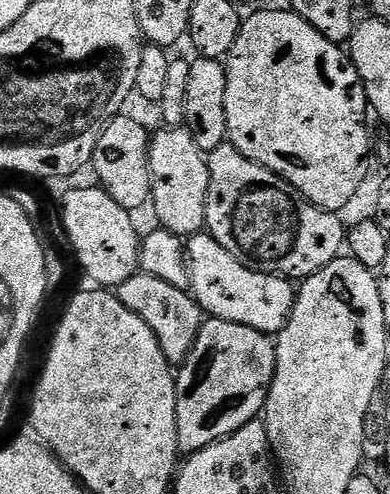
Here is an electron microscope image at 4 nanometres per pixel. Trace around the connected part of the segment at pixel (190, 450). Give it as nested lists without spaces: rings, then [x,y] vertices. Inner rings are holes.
[[[204,319],[187,358],[174,377],[178,453],[185,458],[193,456],[252,423],[265,409],[275,369],[276,343],[268,333],[226,319]]]

